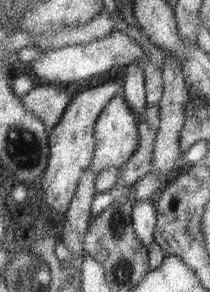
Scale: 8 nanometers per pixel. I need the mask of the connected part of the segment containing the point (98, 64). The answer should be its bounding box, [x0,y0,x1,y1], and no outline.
[30,30,149,84]

